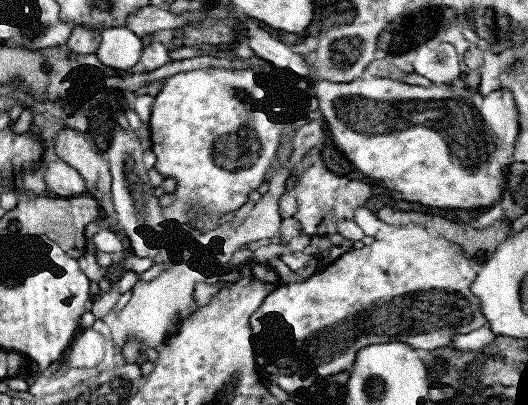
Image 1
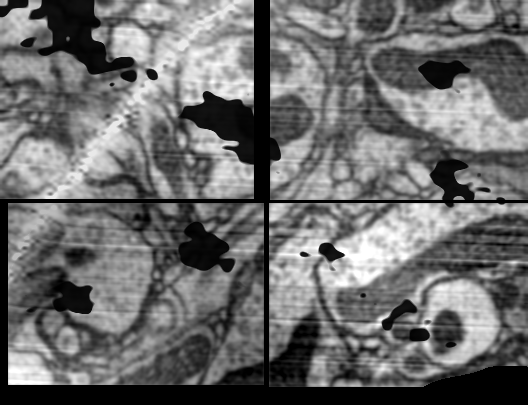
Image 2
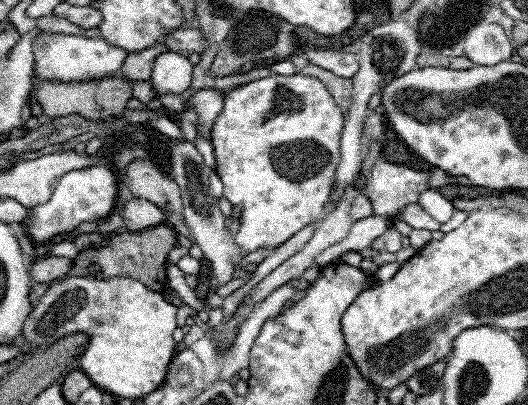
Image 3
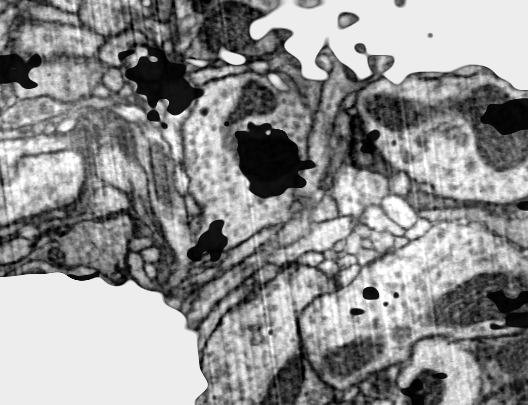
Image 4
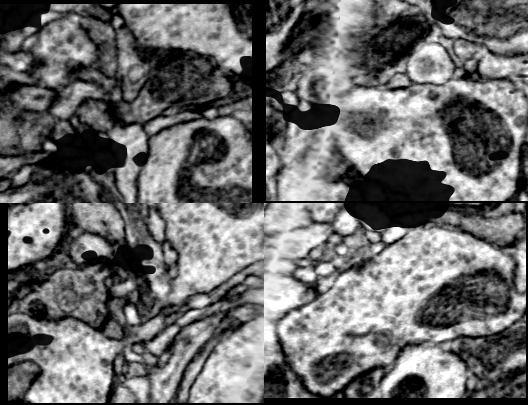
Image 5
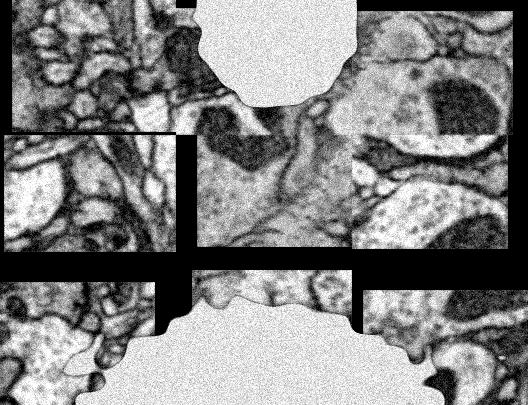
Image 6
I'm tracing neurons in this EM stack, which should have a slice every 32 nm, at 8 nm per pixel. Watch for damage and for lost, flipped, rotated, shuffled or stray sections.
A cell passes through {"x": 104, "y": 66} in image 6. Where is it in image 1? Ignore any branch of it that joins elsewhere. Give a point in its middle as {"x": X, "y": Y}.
{"x": 83, "y": 42}

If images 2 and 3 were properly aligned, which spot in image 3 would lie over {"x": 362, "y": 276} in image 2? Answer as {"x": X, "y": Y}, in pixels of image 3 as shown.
{"x": 387, "y": 328}

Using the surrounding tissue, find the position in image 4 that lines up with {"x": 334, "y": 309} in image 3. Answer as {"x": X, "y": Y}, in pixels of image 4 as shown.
{"x": 292, "y": 309}

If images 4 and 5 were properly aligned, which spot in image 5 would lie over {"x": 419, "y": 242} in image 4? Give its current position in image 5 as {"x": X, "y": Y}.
{"x": 395, "y": 247}

